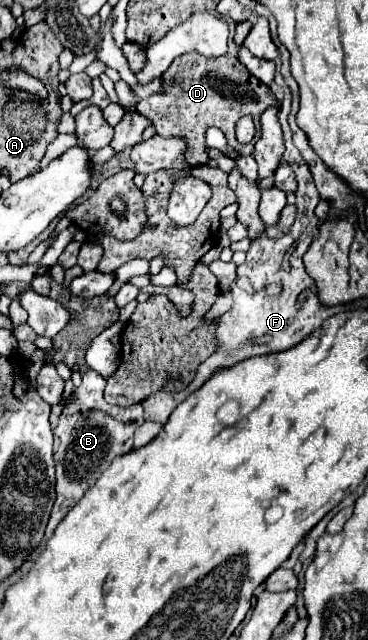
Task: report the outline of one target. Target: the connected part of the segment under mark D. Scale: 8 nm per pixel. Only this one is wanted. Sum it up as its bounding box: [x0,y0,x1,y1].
[136,19,276,165]

